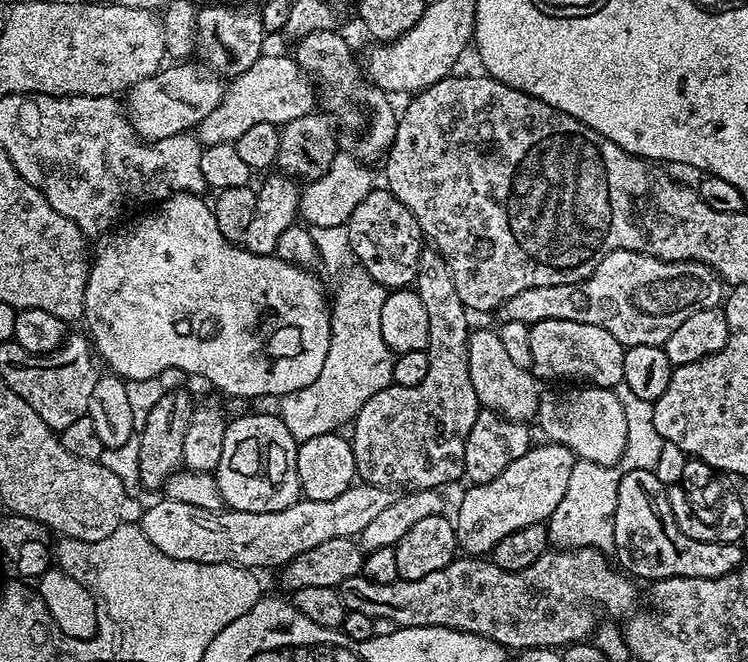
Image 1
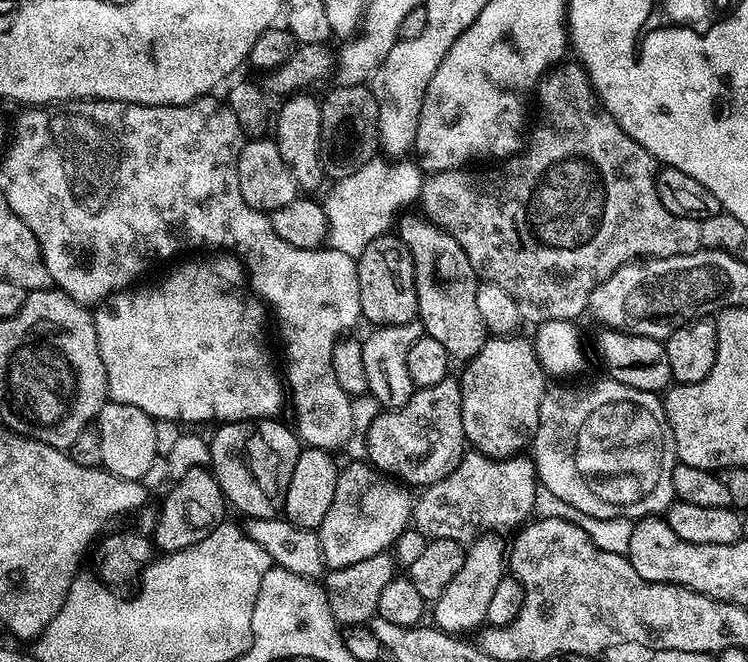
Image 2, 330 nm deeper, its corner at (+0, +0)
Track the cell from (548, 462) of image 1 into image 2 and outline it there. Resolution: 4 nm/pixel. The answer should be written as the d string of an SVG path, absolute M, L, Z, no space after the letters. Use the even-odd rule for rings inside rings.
M481 533L467 547L460 570L455 574L450 585L433 603L435 627L449 634L462 634L476 626L481 627L486 622L487 607L495 587L506 574L504 568L504 544L497 533Z

